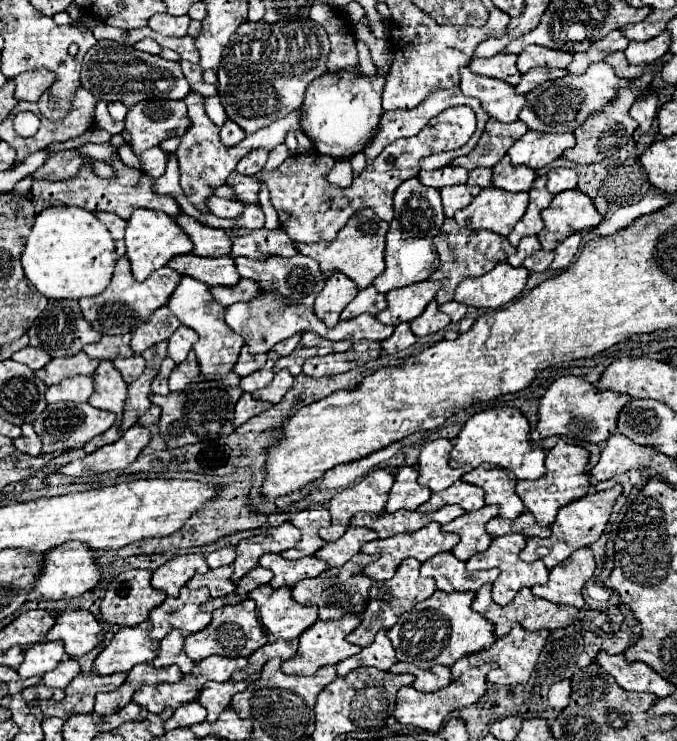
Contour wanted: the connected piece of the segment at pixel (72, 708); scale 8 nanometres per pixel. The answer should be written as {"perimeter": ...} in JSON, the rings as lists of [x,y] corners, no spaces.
{"perimeter":[[[78,674],[66,688],[66,698],[62,702],[54,700],[40,700],[40,708],[44,716],[56,718],[70,718],[74,714],[88,714],[94,708],[94,696],[98,692],[112,692],[120,684],[124,684],[126,674],[112,674],[112,676],[98,676],[98,674]]]}

